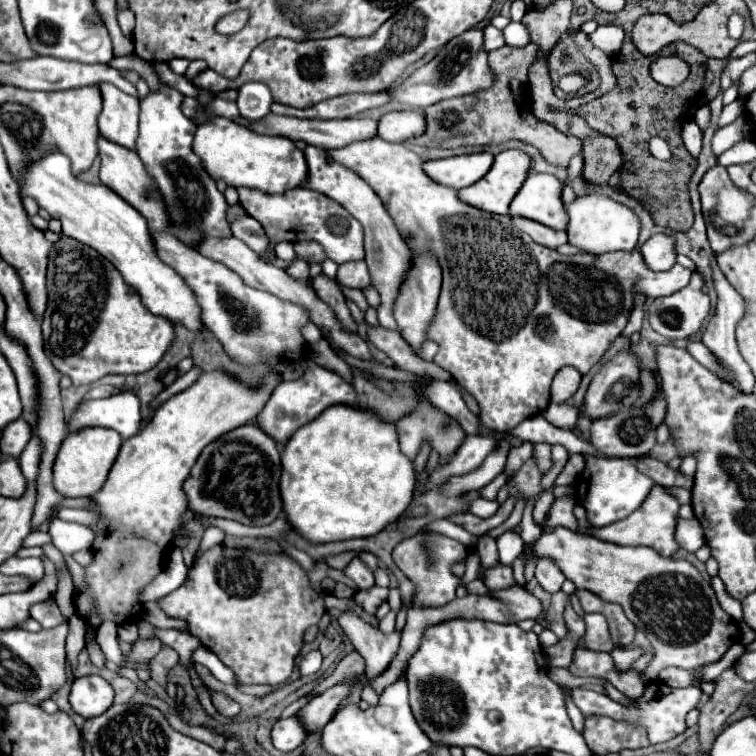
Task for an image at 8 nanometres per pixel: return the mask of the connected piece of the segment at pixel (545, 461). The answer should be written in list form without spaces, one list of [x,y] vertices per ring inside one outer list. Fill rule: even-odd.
[[[536,444],[534,448],[534,456],[538,460],[538,466],[542,472],[548,472],[550,466],[552,466],[552,458],[550,458],[550,444]]]

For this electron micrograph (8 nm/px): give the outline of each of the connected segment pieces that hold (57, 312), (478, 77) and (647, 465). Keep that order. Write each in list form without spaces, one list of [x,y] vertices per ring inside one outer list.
[[[62,236],[50,250],[48,258],[52,266],[48,266],[46,288],[48,288],[48,308],[42,318],[42,334],[44,334],[44,350],[50,356],[52,364],[66,376],[72,378],[74,386],[92,384],[106,374],[142,374],[152,370],[166,350],[172,346],[176,332],[174,324],[168,318],[160,318],[152,314],[142,302],[140,294],[136,294],[106,258],[100,258],[96,250],[76,242],[68,236]]]
[[[482,28],[466,30],[464,34],[452,38],[440,52],[420,70],[416,70],[408,80],[396,88],[396,98],[412,108],[426,108],[438,100],[454,98],[462,94],[474,94],[476,90],[486,90],[494,82],[494,74],[488,68],[488,52],[484,50]]]
[[[640,458],[637,468],[650,478],[654,478],[654,482],[660,486],[682,486],[686,490],[692,488],[692,478],[678,474],[678,470],[670,470],[666,464],[654,458]]]

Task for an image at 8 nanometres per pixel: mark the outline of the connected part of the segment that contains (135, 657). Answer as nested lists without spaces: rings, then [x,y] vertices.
[[[138,638],[132,644],[132,650],[128,652],[128,656],[124,660],[126,662],[134,662],[134,664],[146,664],[146,662],[150,662],[156,656],[156,652],[159,652],[161,644],[157,638],[148,640]]]

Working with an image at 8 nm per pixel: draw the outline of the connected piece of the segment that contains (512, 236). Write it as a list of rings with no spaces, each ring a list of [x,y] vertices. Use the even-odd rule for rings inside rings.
[[[372,138],[346,146],[344,150],[334,150],[330,152],[330,158],[360,174],[374,192],[380,192],[380,198],[384,206],[388,206],[388,212],[392,212],[398,230],[416,238],[416,242],[410,242],[416,250],[430,248],[438,256],[444,270],[444,282],[436,316],[428,328],[428,340],[438,344],[438,354],[433,362],[448,370],[452,378],[474,396],[480,406],[480,422],[490,430],[510,430],[532,414],[542,412],[550,402],[552,379],[560,368],[572,366],[582,376],[588,374],[628,324],[634,294],[662,298],[682,290],[690,282],[692,272],[678,264],[666,272],[652,272],[636,248],[602,256],[564,256],[540,246],[528,238],[528,234],[516,230],[508,216],[482,212],[462,202],[454,188],[432,182],[432,178],[422,170],[422,158],[404,144],[390,144],[382,138]]]

